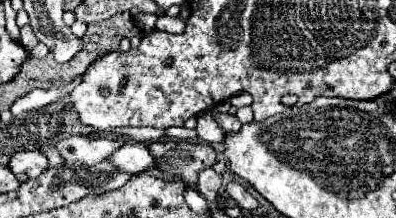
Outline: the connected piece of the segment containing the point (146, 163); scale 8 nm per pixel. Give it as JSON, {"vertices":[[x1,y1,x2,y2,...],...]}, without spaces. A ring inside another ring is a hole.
{"vertices":[[125,143,109,159,119,171,127,171,131,175,149,171,155,167,155,159,153,159,147,143]]}

